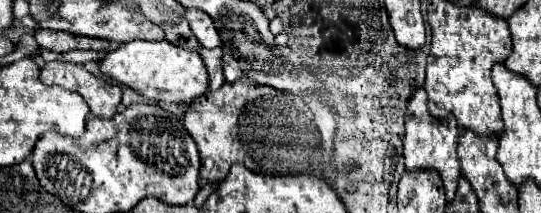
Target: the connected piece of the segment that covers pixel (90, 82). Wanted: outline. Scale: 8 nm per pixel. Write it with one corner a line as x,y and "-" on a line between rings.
64,61
46,63
46,67
40,71
40,81
44,85
60,85
68,91
80,93
92,113
104,119
112,119
116,115
118,103
122,101
122,91
118,85
112,85
104,79
100,81
82,65
72,65

